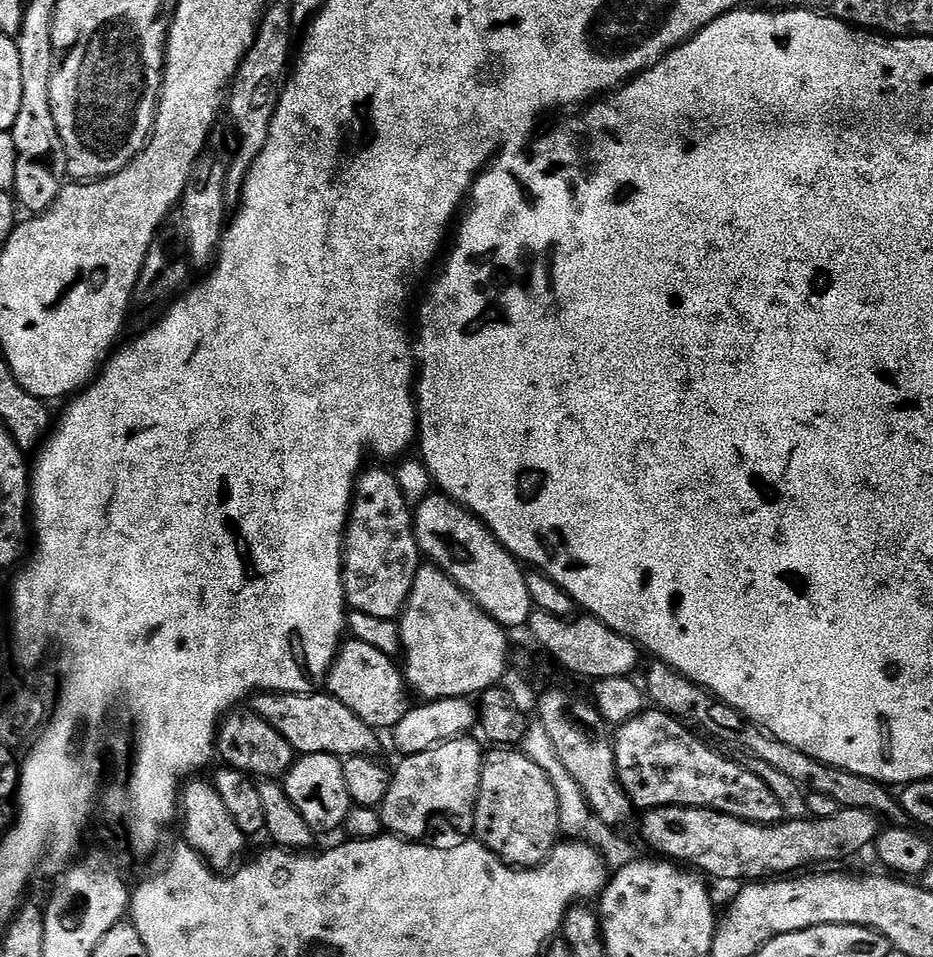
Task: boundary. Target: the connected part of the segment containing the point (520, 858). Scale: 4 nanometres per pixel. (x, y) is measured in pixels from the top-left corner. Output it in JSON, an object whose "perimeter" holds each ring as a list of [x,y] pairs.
{"perimeter":[[[496,746],[485,751],[472,828],[475,839],[487,846],[505,864],[514,868],[534,868],[543,864],[562,836],[558,794],[554,794],[554,786],[546,770],[542,770],[542,766],[538,766],[538,762],[534,762],[524,751],[512,746]]]}

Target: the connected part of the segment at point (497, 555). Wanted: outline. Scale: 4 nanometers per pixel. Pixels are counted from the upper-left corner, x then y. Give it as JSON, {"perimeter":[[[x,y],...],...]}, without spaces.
{"perimeter":[[[429,494],[415,505],[412,529],[421,553],[505,630],[523,629],[534,605],[526,590],[525,569],[507,552],[488,525],[473,512],[443,494]]]}

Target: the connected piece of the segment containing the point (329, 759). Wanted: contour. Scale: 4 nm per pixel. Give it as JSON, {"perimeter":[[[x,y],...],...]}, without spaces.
{"perimeter":[[[326,754],[301,755],[292,765],[288,775],[282,780],[284,792],[294,802],[298,814],[306,818],[313,833],[332,832],[343,829],[344,819],[354,806],[350,798],[350,790],[346,790],[346,774],[344,760],[338,756]]]}

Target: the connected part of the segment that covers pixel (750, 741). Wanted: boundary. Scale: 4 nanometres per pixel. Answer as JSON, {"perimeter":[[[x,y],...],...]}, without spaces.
{"perimeter":[[[653,659],[651,663],[652,665],[644,672],[642,687],[647,699],[651,703],[653,700],[656,703],[653,705],[659,711],[668,712],[689,726],[701,724],[710,735],[717,736],[720,740],[728,740],[732,736],[733,742],[742,751],[749,752],[752,760],[761,760],[766,762],[766,766],[774,766],[774,770],[787,774],[793,782],[798,782],[798,786],[804,789],[805,793],[826,794],[826,798],[834,798],[834,802],[840,808],[870,810],[875,816],[880,817],[881,821],[892,826],[904,826],[909,823],[908,815],[905,814],[899,799],[888,793],[891,792],[889,785],[818,762],[810,758],[810,754],[802,754],[802,750],[794,750],[794,746],[786,746],[786,742],[778,742],[778,738],[774,738],[754,723],[740,722],[732,732],[734,713],[728,704],[717,700],[708,689],[699,688],[694,682],[690,682],[690,678],[686,678],[681,672],[675,672],[669,664],[664,664],[658,659]]]}

